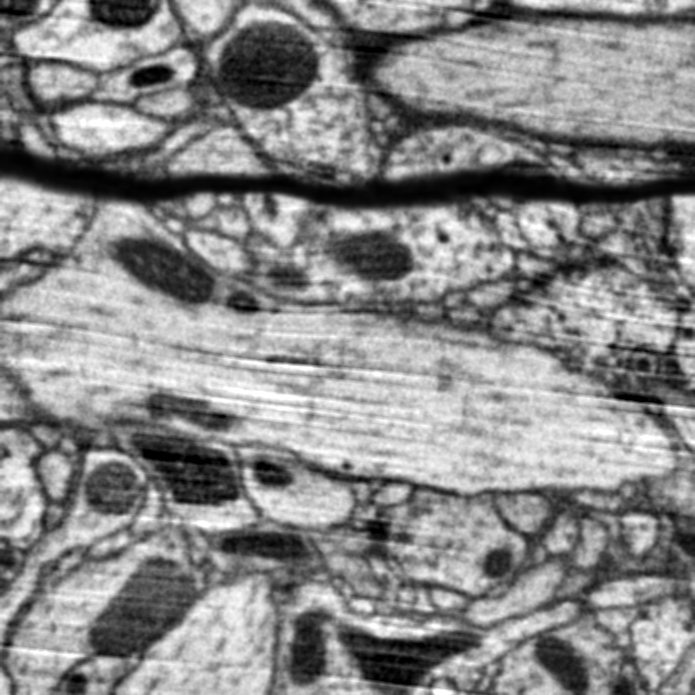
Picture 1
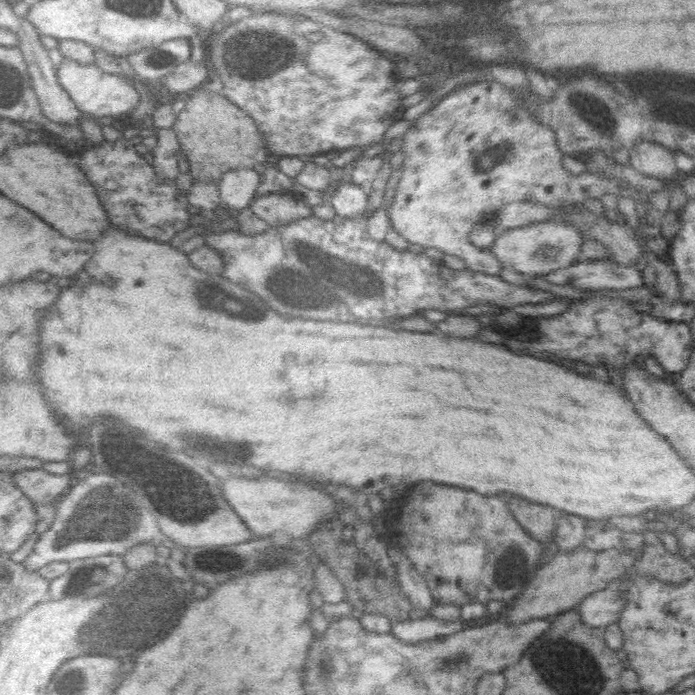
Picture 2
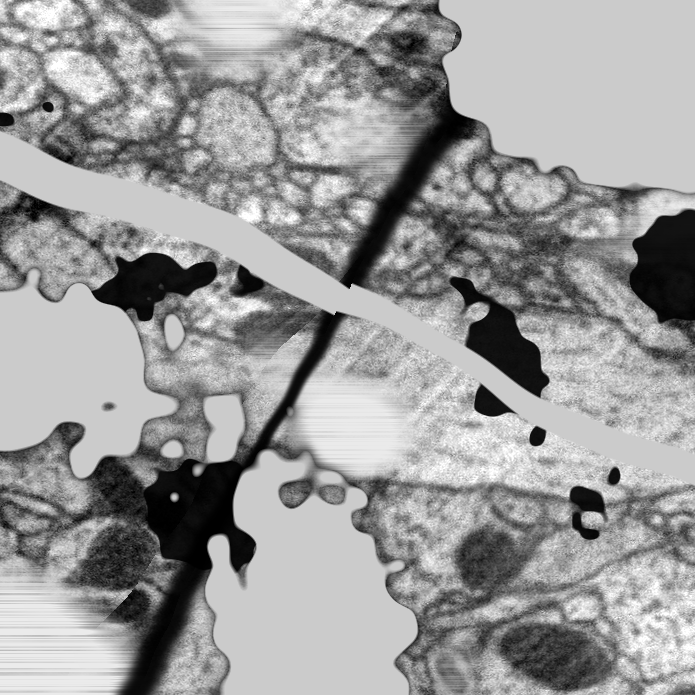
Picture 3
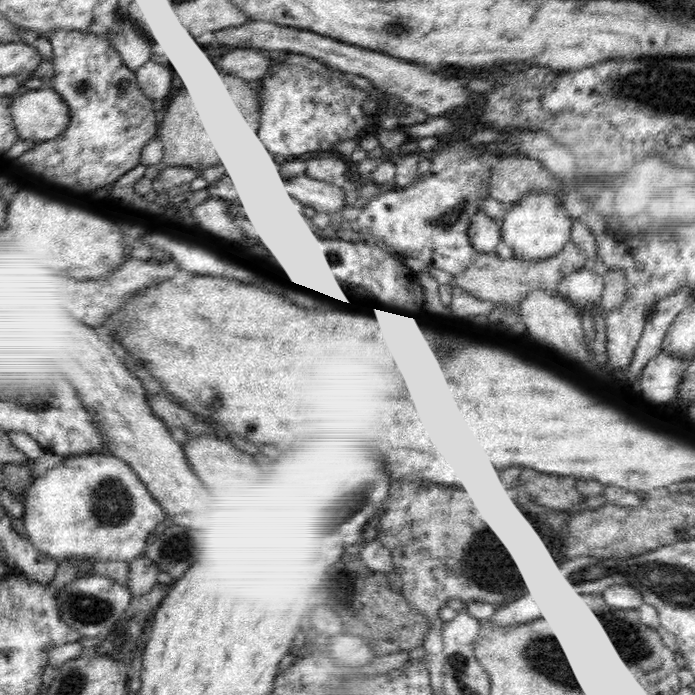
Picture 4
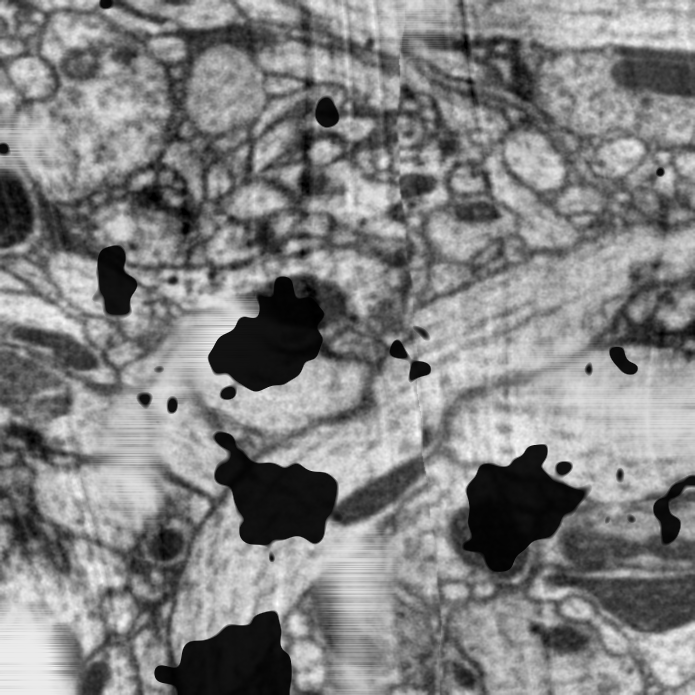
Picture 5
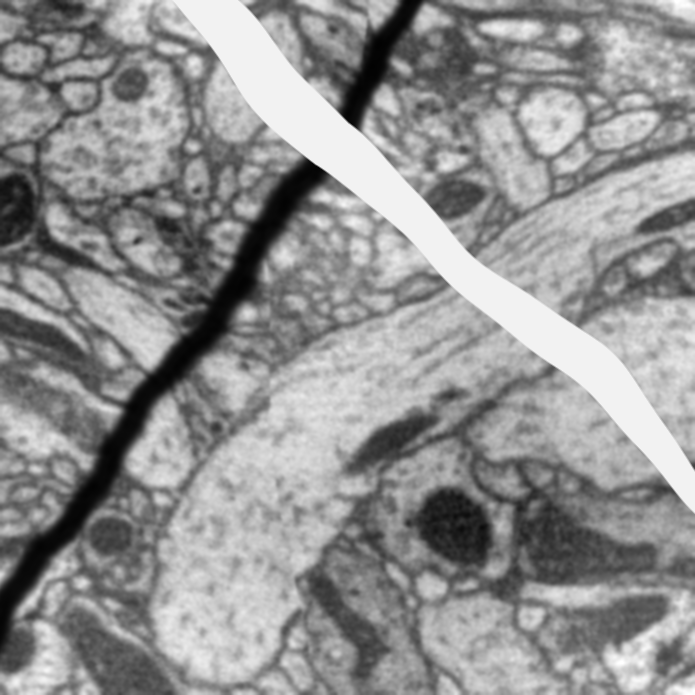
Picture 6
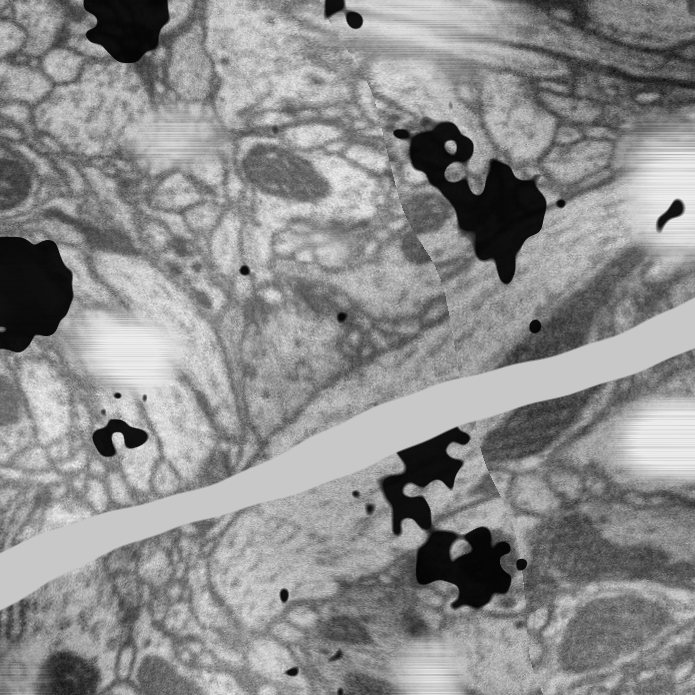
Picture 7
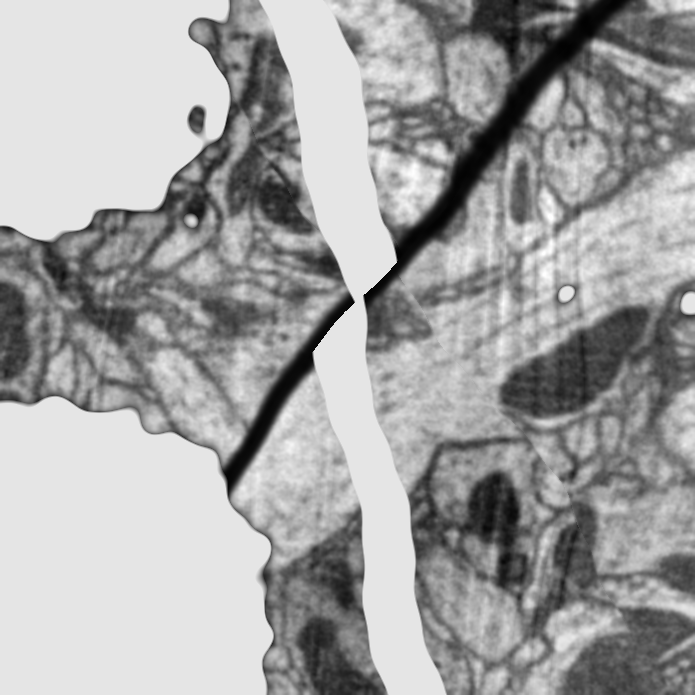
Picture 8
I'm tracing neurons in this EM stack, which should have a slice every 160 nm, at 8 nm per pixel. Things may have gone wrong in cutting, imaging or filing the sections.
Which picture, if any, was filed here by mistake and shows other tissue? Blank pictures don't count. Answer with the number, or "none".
none

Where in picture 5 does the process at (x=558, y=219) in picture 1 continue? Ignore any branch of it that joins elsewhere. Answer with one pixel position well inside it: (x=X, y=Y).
(x=532, y=158)

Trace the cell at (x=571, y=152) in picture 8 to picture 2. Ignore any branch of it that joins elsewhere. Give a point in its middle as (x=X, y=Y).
(x=651, y=160)

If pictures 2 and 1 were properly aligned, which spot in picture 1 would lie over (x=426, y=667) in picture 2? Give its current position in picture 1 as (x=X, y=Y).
(x=408, y=651)

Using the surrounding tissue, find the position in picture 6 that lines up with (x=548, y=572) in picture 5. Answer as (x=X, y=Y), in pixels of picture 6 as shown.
(x=522, y=578)

